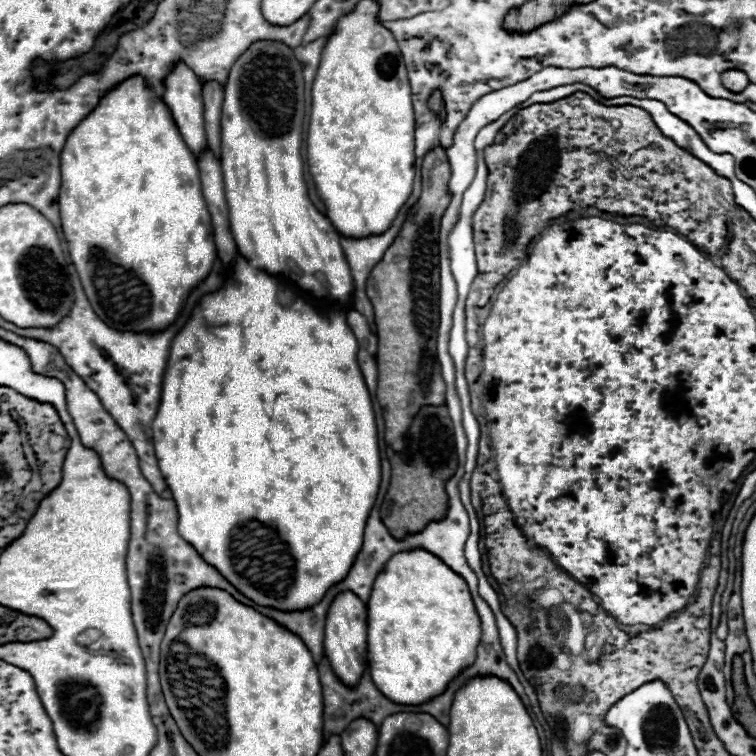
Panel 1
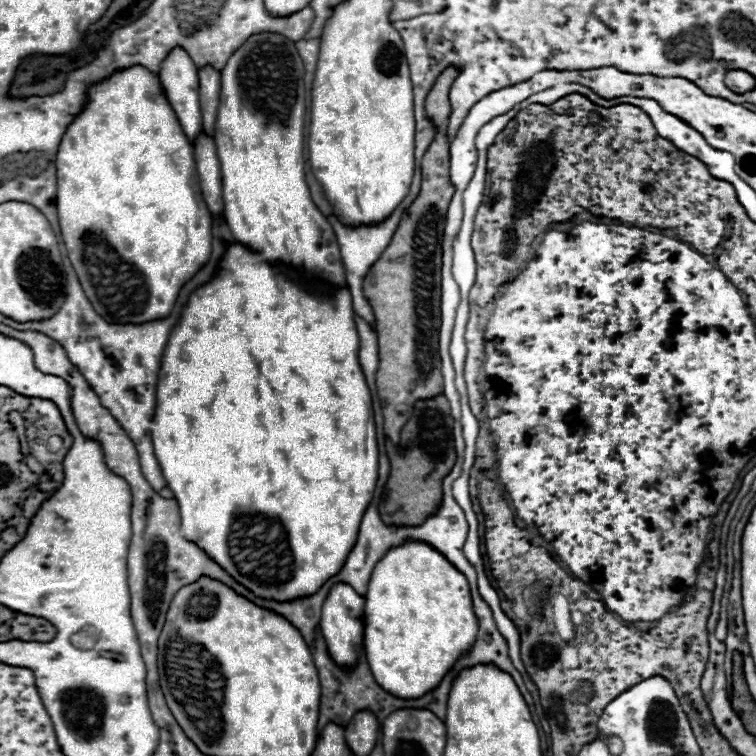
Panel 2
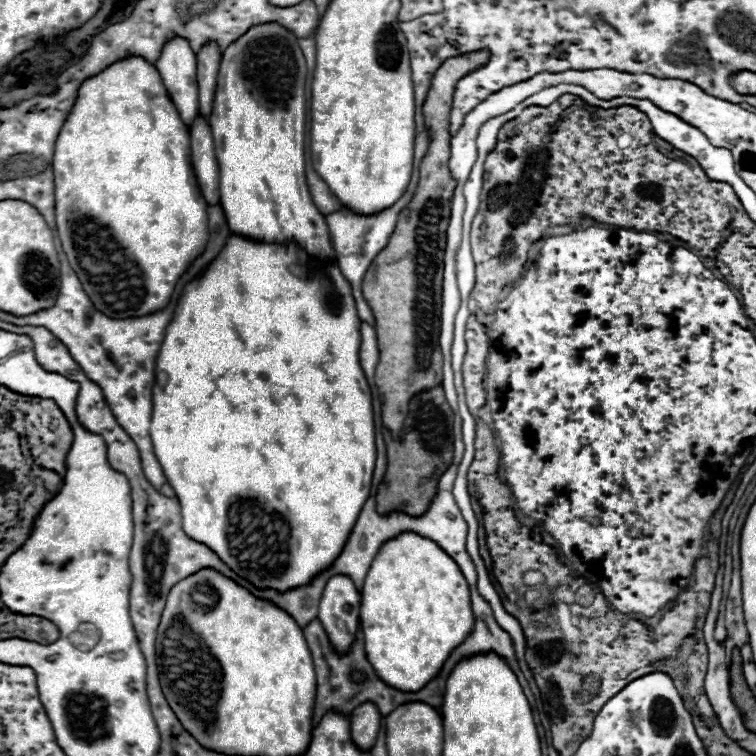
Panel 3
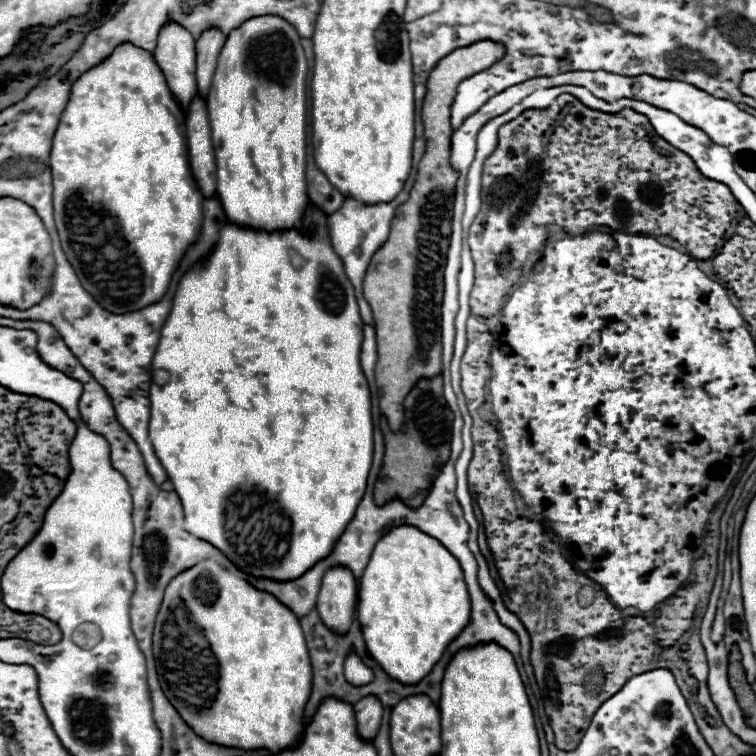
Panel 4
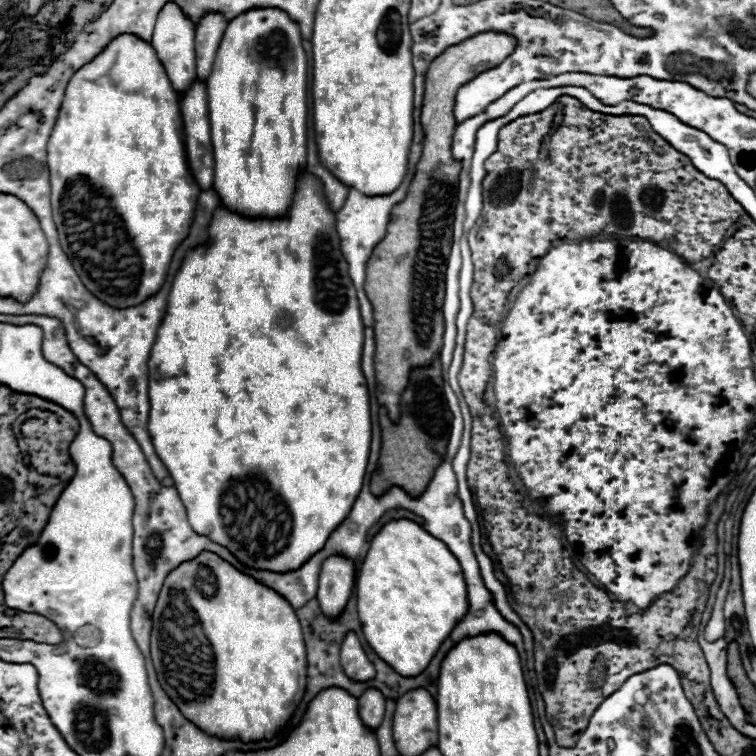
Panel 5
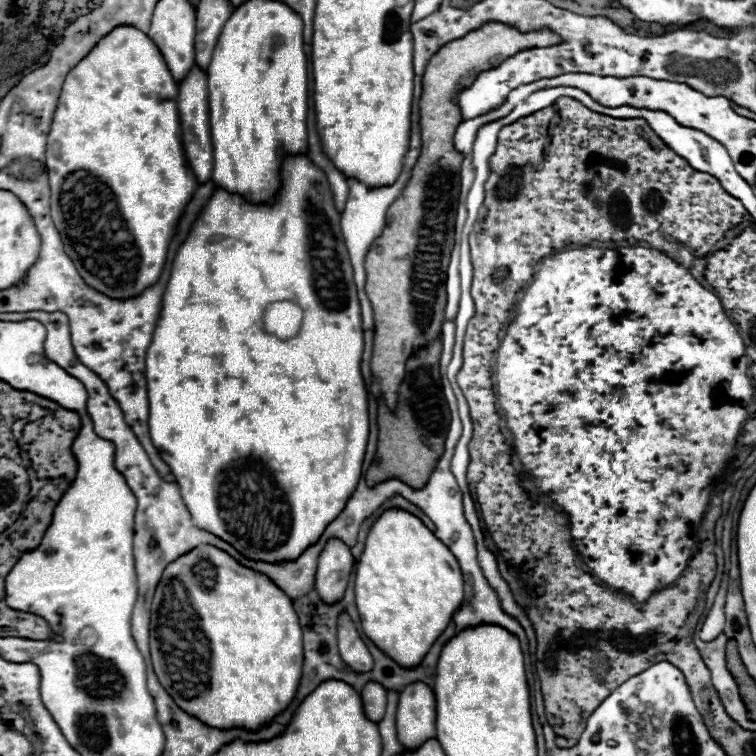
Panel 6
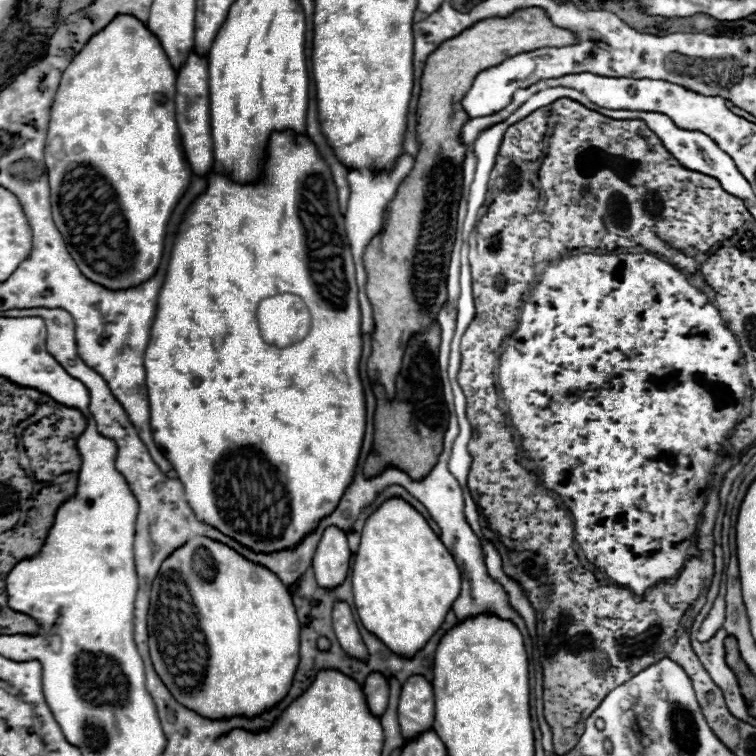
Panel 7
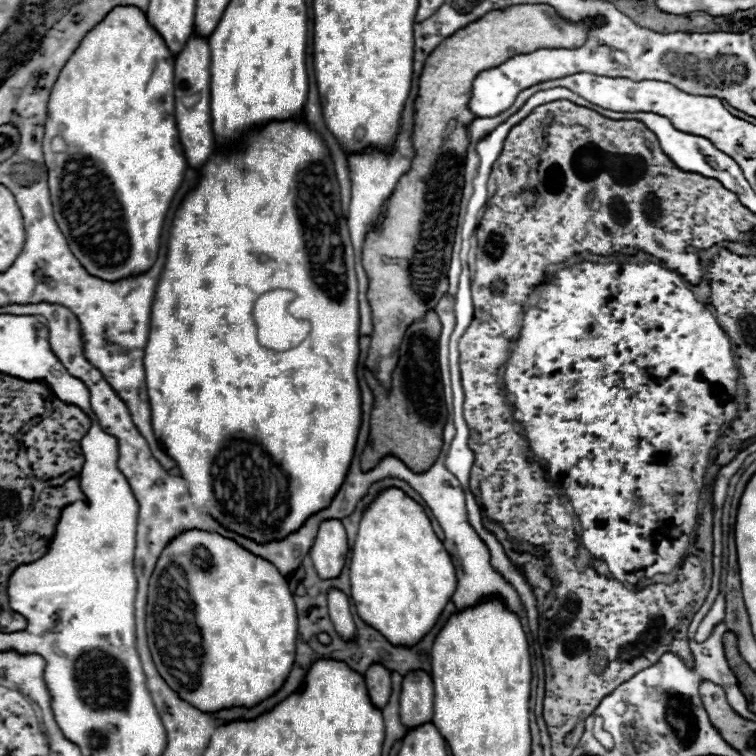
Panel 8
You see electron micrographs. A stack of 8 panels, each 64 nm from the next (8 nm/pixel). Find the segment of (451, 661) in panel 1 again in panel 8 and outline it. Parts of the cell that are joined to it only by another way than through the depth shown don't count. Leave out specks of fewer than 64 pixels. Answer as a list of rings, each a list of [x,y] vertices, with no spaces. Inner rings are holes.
[[[384,488],[362,512],[358,534],[350,550],[350,586],[352,600],[364,622],[376,628],[388,642],[414,646],[436,624],[442,608],[456,590],[456,572],[452,560],[432,530],[424,508],[406,496],[400,488]]]

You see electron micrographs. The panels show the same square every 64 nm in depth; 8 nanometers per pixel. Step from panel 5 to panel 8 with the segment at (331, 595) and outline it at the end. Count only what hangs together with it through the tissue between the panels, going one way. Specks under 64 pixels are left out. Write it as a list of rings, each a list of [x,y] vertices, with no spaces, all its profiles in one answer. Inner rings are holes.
[[[324,520],[320,522],[316,542],[310,548],[310,558],[320,578],[334,578],[346,564],[348,558],[348,542],[346,530],[340,520]]]

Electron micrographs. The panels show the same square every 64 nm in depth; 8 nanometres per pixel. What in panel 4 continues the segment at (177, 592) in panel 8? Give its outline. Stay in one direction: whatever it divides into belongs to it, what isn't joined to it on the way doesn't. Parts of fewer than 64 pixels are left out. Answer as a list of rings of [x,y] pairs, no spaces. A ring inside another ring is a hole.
[[[200,560],[198,564],[186,568],[184,572],[180,572],[178,576],[174,576],[168,582],[168,586],[164,590],[160,610],[156,614],[154,636],[152,636],[152,652],[154,652],[154,660],[156,660],[156,672],[158,672],[158,678],[160,678],[160,686],[166,694],[166,698],[172,702],[172,706],[176,706],[176,710],[184,718],[184,722],[188,722],[188,726],[192,726],[192,730],[196,730],[196,734],[200,734],[204,740],[224,744],[224,746],[238,746],[238,748],[244,748],[244,750],[264,746],[272,754],[280,752],[284,748],[290,748],[300,740],[302,730],[304,730],[302,712],[304,712],[304,704],[310,696],[310,686],[312,686],[310,656],[308,656],[304,632],[300,628],[300,622],[298,622],[296,614],[288,606],[284,606],[280,600],[276,600],[276,596],[272,596],[270,592],[256,590],[252,584],[234,576],[232,572],[228,572],[224,566],[220,566],[214,560]]]

